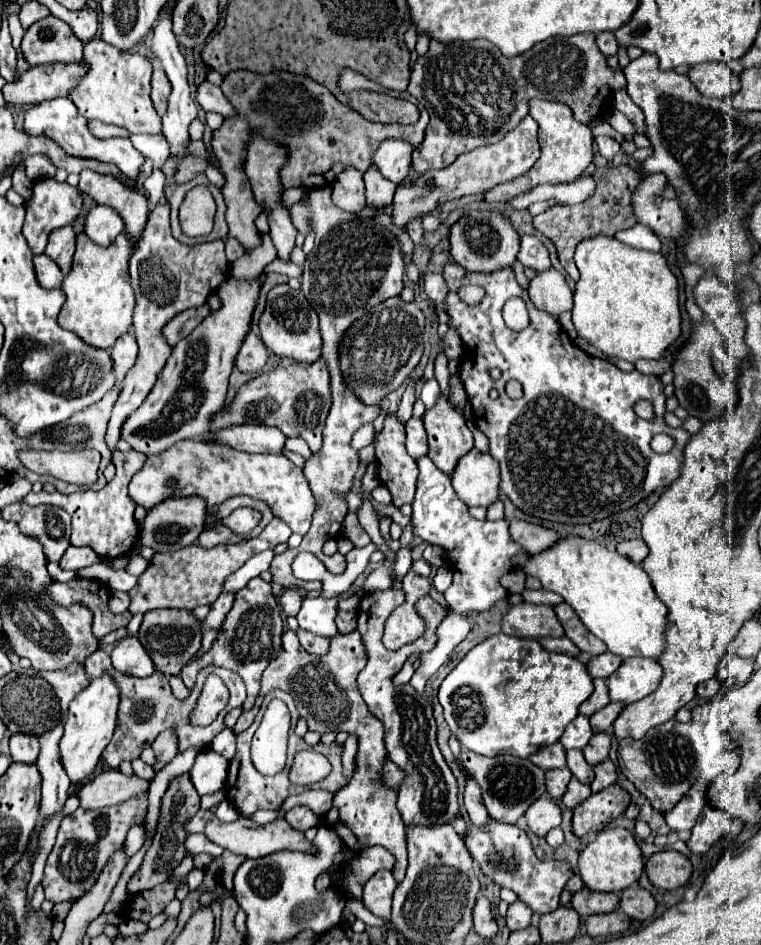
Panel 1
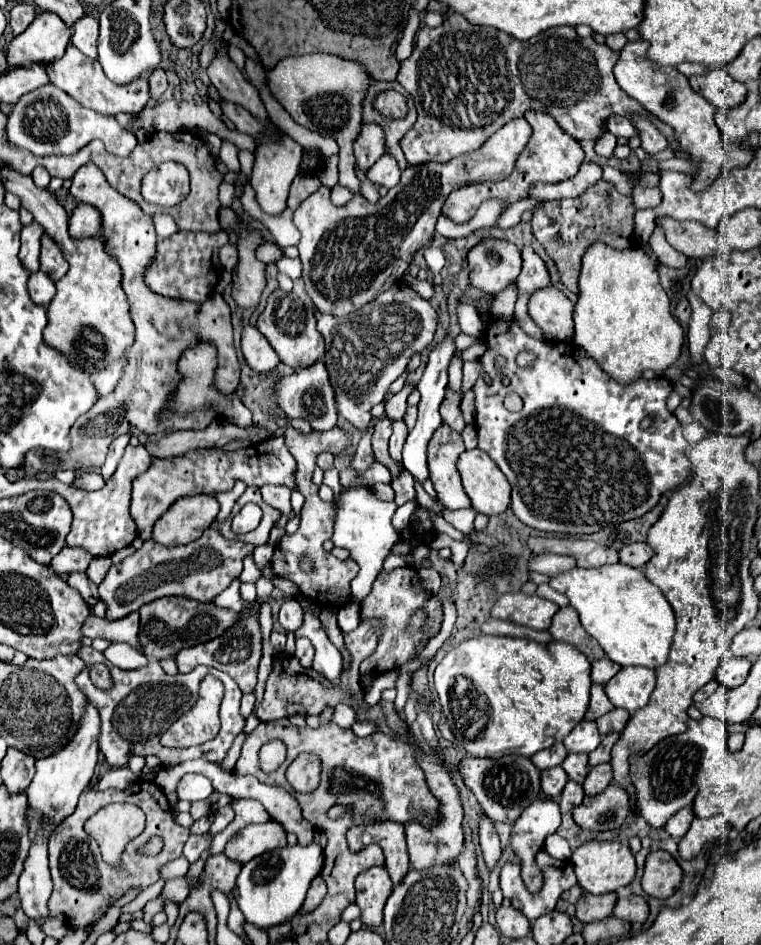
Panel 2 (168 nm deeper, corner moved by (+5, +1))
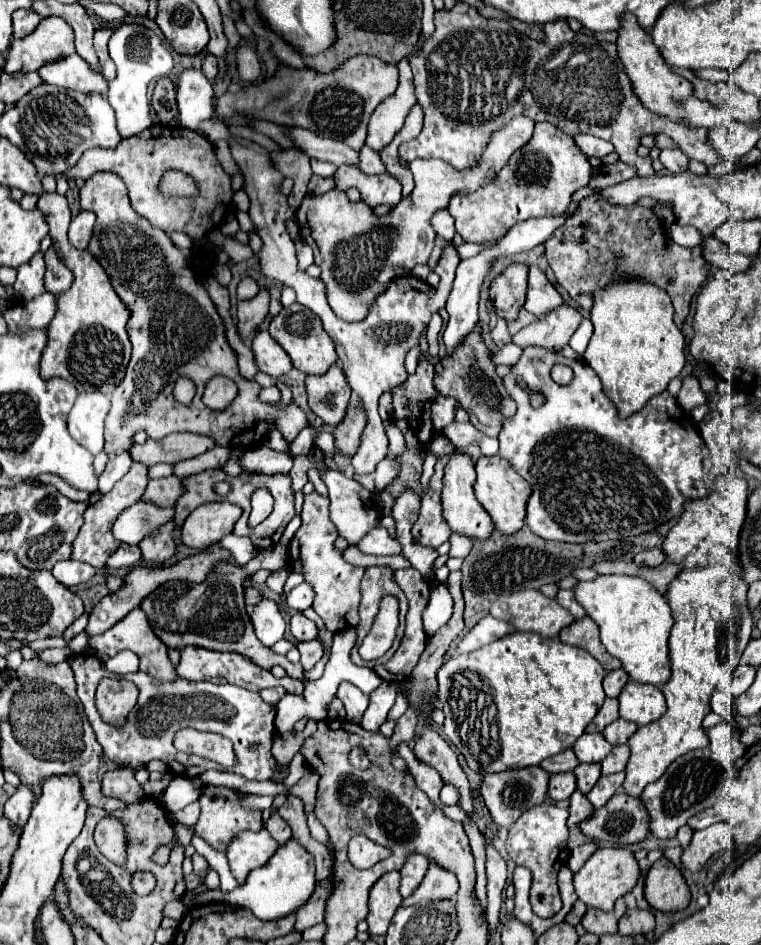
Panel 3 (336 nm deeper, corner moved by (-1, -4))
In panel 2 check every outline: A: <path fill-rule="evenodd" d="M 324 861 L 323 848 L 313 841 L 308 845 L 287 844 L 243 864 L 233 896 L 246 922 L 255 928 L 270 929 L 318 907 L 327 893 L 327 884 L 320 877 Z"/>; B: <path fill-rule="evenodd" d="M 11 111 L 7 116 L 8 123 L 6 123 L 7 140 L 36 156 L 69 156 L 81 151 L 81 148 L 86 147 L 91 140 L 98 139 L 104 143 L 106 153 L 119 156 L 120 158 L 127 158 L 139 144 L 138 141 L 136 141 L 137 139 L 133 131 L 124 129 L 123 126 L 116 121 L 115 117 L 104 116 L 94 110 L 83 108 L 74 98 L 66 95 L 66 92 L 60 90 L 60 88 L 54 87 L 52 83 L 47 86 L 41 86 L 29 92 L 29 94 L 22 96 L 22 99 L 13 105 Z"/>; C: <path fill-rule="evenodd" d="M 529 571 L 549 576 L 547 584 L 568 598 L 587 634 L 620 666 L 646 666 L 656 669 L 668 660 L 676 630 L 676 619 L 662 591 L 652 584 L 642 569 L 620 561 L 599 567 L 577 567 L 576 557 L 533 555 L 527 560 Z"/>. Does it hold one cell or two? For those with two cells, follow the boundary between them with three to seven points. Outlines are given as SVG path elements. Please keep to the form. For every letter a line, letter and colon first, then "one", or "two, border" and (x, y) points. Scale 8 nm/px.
A: two, border (319, 876), (309, 885), (300, 908), (301, 912)
B: one
C: two, border (576, 567), (560, 570), (548, 575)

